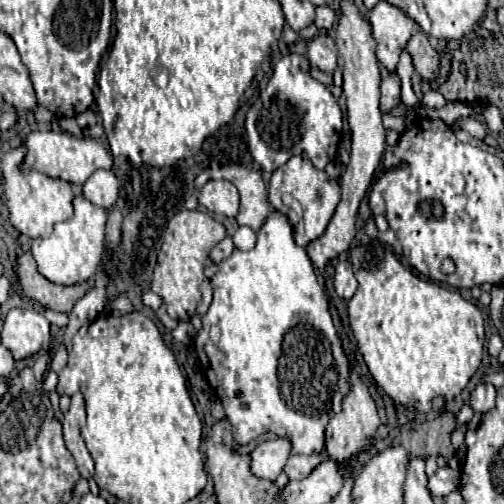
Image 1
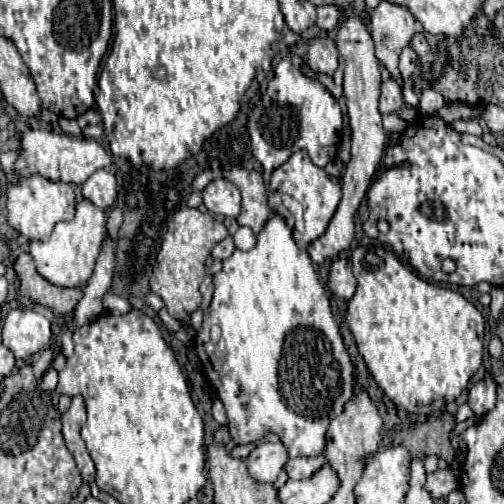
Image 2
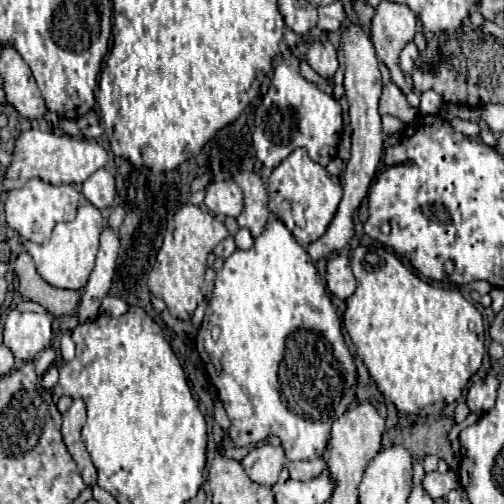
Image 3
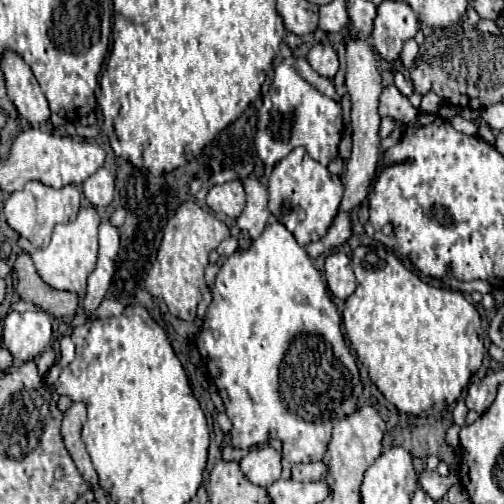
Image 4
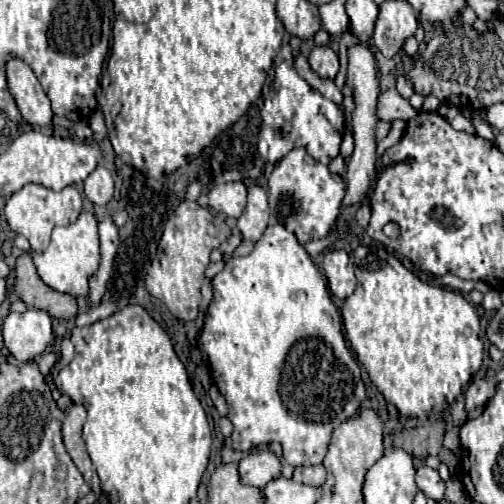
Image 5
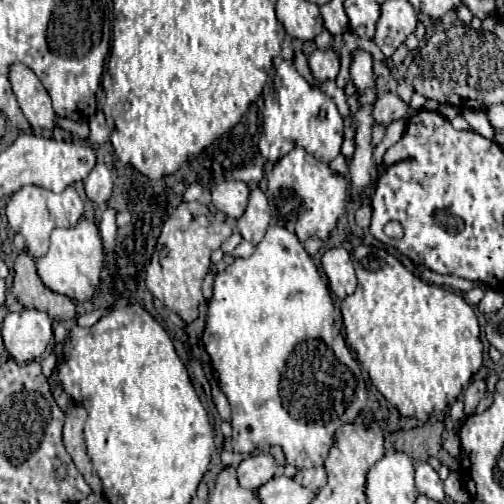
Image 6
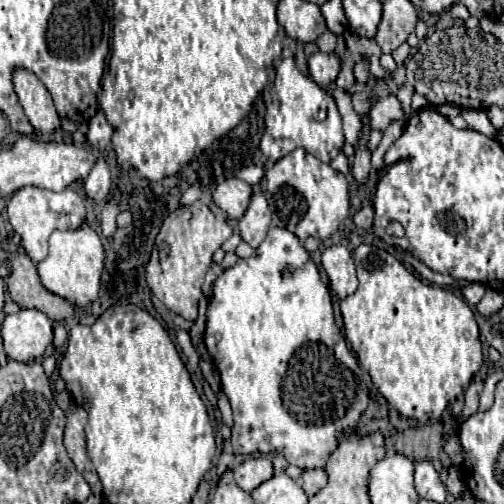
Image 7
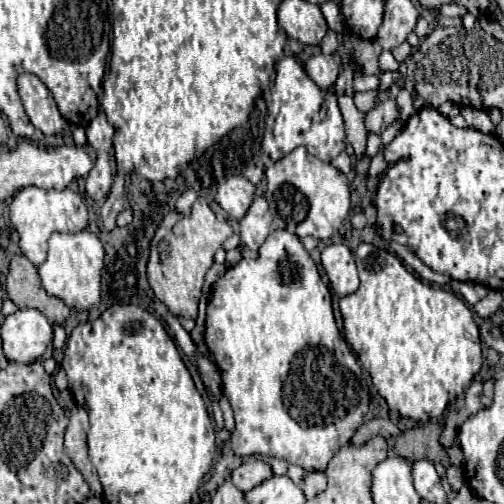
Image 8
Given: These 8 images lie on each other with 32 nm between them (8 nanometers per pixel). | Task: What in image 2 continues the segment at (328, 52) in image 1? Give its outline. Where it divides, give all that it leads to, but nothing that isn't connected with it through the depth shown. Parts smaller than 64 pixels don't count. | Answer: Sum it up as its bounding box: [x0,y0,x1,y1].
[306,34,338,76]

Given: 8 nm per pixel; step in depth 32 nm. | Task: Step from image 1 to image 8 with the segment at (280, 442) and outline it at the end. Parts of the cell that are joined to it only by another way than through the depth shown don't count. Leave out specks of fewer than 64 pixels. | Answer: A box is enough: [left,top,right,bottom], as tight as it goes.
[232,458,272,492]

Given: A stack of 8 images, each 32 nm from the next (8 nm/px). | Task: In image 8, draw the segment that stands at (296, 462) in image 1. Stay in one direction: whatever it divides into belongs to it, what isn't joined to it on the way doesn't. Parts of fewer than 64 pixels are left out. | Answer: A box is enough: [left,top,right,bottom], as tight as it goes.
[300,470,326,498]

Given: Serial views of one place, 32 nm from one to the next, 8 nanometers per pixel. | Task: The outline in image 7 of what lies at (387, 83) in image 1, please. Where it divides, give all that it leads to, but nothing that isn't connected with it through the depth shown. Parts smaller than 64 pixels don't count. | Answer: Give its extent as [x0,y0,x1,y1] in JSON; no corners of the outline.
[368,94,404,130]

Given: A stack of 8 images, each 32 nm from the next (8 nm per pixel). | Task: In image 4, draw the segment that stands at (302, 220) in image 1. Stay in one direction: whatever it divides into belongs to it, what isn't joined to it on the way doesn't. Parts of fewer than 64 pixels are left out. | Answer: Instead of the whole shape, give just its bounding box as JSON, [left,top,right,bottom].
[267,148,342,246]

